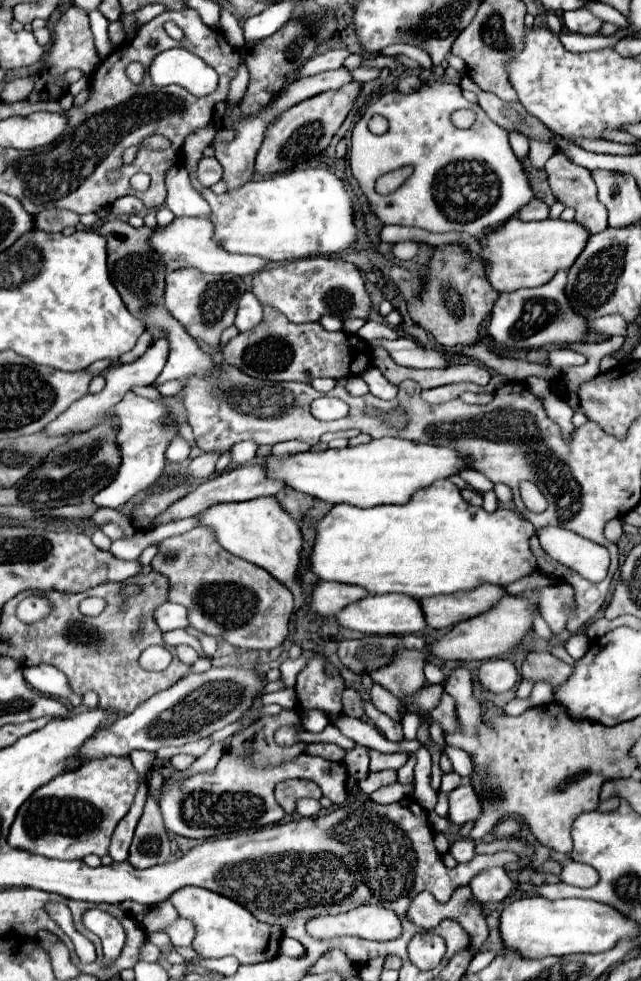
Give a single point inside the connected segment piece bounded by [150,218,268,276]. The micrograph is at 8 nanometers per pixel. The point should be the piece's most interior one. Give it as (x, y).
(187, 242)

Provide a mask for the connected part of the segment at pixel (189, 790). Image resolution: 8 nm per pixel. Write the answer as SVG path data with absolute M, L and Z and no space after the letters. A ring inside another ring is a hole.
M228 750L222 754L218 766L212 772L192 774L190 778L184 778L180 786L176 786L174 780L176 768L170 764L170 760L156 758L152 768L158 770L164 778L164 786L160 790L160 808L166 828L186 838L210 838L218 834L260 828L266 824L280 822L284 818L284 810L274 800L274 786L290 778L306 778L316 782L322 788L322 794L330 798L336 806L342 806L348 798L346 766L326 762L320 756L308 756L308 754L300 754L276 766L260 766L252 762L250 754L238 756L236 752Z

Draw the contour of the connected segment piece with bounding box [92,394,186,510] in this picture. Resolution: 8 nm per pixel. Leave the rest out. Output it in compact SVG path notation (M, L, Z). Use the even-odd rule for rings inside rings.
M126 394L116 406L114 406L116 416L120 418L120 432L116 436L120 456L122 456L122 466L118 468L118 474L106 490L100 490L94 494L92 502L96 506L106 506L106 508L120 508L124 506L132 496L138 492L146 490L150 484L158 480L164 468L164 450L170 444L170 440L178 434L178 422L186 422L186 412L184 406L176 396L166 398L164 402L152 402L146 398L140 398L136 394Z

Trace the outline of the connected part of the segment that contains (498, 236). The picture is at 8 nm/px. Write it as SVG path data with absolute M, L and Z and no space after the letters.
M510 218L480 240L482 252L478 258L486 262L486 278L490 278L490 286L494 286L496 292L514 292L518 288L542 286L556 274L556 270L568 270L586 246L588 236L590 234L576 222L522 222L518 218Z

